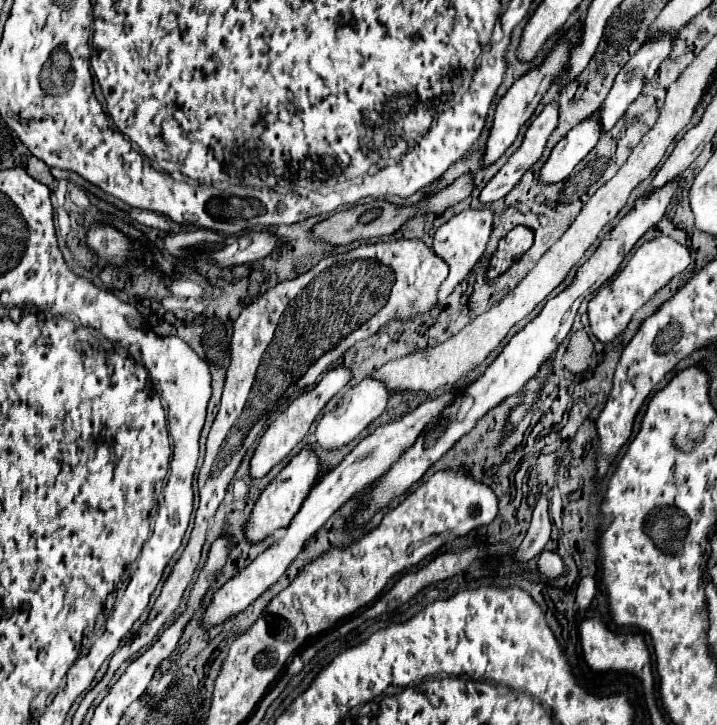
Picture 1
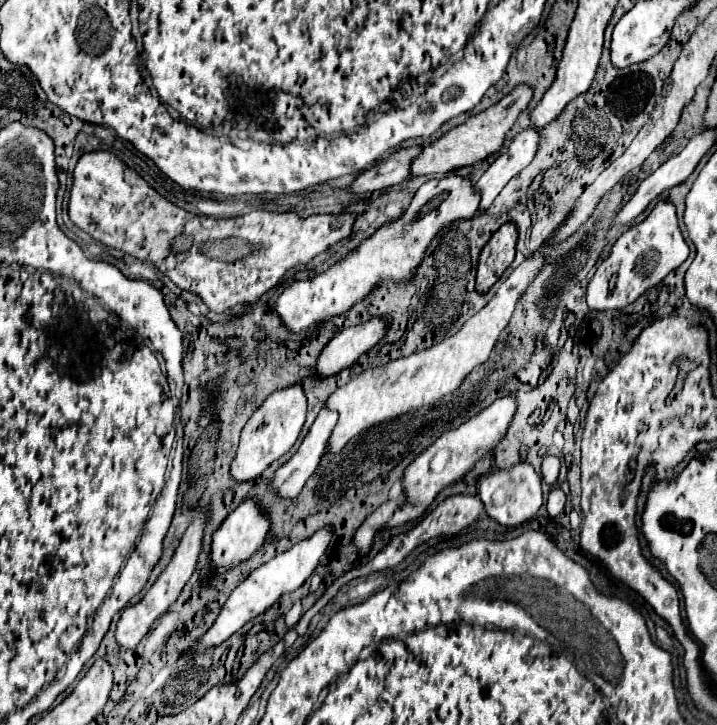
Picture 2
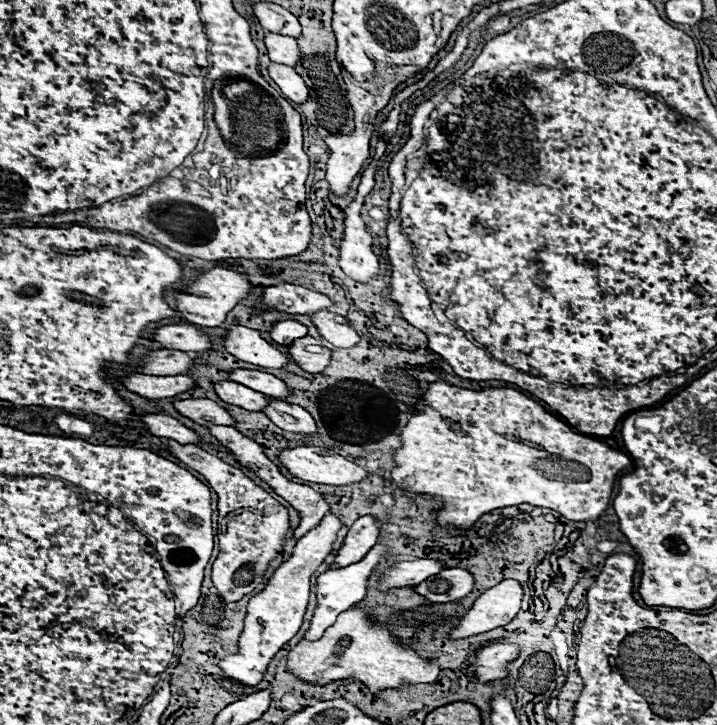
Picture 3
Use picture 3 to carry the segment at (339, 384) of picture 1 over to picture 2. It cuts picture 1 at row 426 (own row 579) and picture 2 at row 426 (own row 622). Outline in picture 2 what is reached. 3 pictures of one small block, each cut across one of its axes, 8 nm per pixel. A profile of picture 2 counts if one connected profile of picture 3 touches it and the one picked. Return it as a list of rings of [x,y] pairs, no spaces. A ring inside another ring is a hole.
[[[300,384],[272,392],[264,400],[264,404],[254,412],[254,416],[246,422],[246,426],[240,434],[240,444],[238,444],[232,464],[230,464],[232,480],[248,482],[248,480],[260,476],[282,454],[290,452],[290,448],[298,440],[304,420],[306,420],[306,396],[304,396],[304,390]]]

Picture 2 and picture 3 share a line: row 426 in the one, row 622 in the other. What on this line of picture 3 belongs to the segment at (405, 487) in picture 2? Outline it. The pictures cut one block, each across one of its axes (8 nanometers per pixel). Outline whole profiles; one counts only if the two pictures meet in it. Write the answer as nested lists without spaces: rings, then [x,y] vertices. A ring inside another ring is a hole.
[[[504,580],[482,592],[470,610],[448,632],[448,638],[468,638],[508,624],[520,610],[522,586],[518,580]]]

